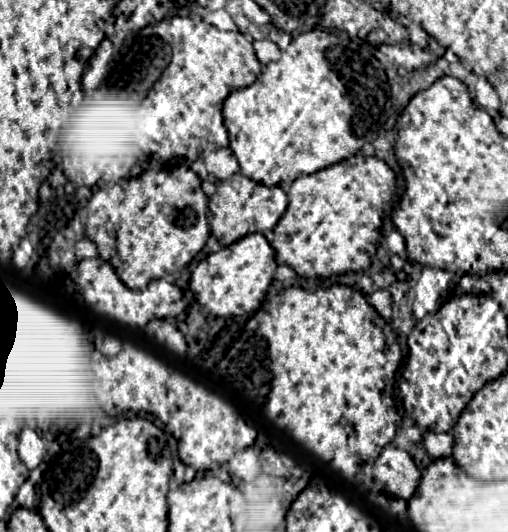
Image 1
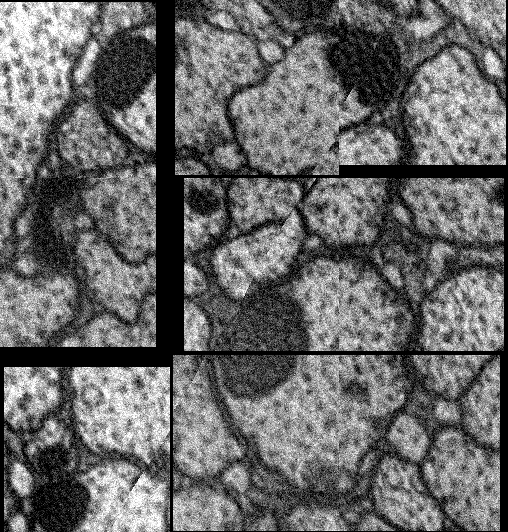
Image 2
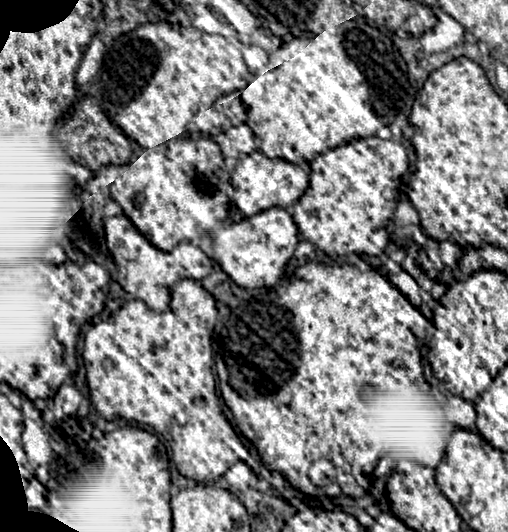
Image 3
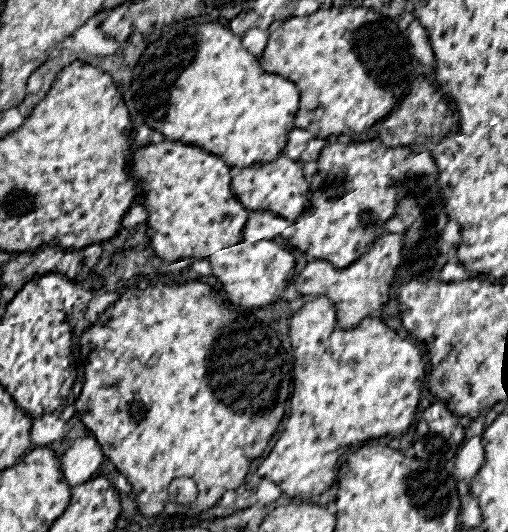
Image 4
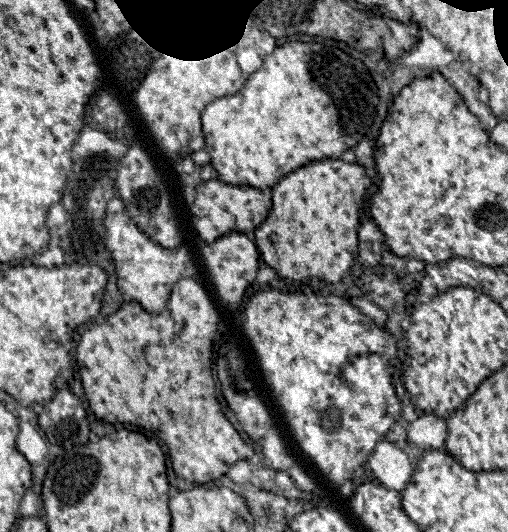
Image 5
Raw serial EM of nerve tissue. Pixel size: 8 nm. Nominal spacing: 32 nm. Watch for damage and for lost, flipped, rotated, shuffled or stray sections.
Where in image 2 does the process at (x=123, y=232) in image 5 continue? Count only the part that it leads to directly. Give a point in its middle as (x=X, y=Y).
(x=112, y=281)

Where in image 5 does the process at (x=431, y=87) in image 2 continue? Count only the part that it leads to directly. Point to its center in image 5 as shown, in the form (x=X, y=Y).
(x=446, y=194)

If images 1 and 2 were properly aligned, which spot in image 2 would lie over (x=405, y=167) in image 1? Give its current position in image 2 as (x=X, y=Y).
(x=414, y=135)

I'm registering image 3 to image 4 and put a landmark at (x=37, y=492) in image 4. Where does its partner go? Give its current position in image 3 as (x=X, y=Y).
(x=467, y=475)

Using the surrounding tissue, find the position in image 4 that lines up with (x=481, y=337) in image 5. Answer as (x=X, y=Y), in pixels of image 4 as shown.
(x=2, y=340)

